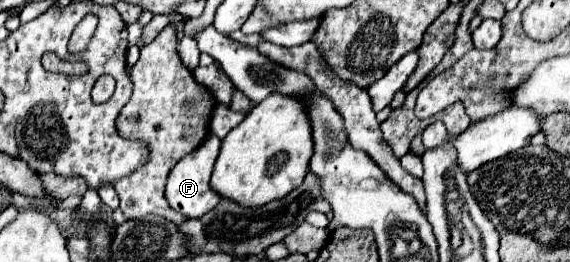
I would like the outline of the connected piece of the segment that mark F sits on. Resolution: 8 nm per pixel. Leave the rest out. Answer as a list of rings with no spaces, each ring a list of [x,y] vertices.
[[[208,133],[206,141],[200,143],[198,149],[194,149],[192,153],[188,153],[184,159],[180,159],[174,169],[168,175],[168,185],[166,185],[166,199],[170,203],[172,209],[180,211],[184,217],[194,219],[200,217],[208,211],[212,211],[218,203],[220,203],[220,195],[210,187],[210,175],[212,175],[212,167],[214,161],[218,157],[218,149],[220,149],[220,139],[214,133]]]

